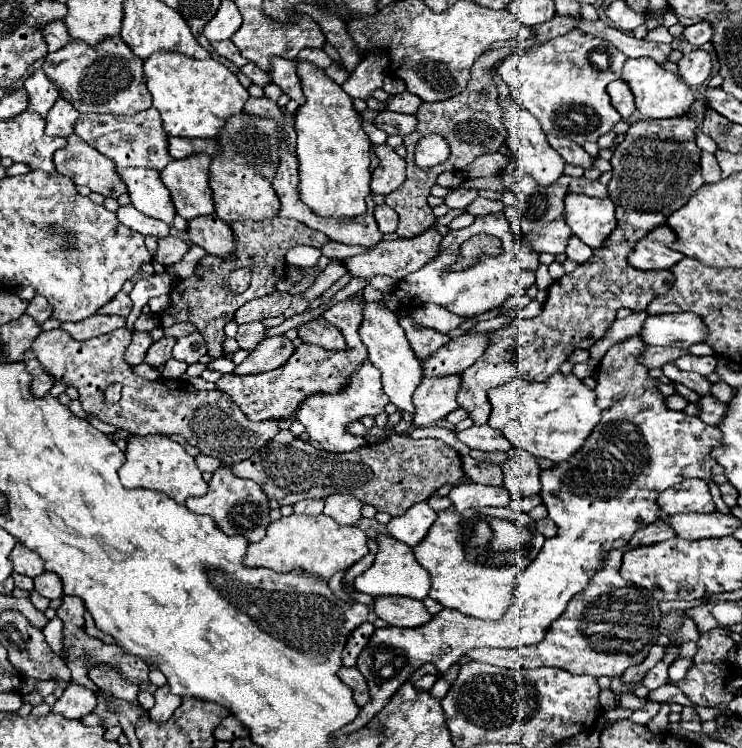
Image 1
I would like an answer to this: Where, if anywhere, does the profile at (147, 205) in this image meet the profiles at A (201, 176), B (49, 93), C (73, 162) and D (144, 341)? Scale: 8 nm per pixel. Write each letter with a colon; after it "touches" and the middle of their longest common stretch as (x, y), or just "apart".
A: touches (168, 191)
B: apart
C: touches (120, 178)
D: apart

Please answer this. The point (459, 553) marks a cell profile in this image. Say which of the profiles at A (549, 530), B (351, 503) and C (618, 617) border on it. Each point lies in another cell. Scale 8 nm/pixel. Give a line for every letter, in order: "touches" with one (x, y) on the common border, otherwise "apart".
A: touches (538, 531)
B: apart
C: apart

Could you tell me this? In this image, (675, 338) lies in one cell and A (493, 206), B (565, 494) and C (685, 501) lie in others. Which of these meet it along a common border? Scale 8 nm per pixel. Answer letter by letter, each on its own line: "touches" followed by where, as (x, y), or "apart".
A: apart
B: touches (641, 339)
C: apart

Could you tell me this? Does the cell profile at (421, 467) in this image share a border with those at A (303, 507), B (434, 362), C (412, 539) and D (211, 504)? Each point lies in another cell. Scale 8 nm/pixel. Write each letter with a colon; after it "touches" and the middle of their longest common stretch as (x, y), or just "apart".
A: touches (308, 498)
B: apart
C: touches (409, 508)
D: touches (252, 480)

